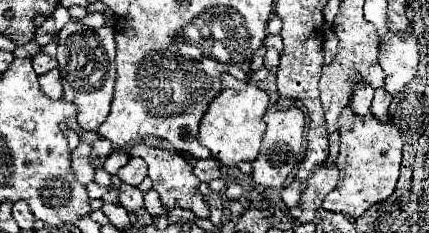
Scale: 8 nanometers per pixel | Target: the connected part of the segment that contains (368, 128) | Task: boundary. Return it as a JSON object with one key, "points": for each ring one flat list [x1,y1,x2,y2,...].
{"points":[[344,107,340,115,340,155,336,161,340,179,338,187,330,191,322,201,322,207,326,211,358,217,366,209,388,199,394,193,404,147,404,141,398,133,398,125,392,125,390,121,380,121,372,115,358,117,350,107]]}

